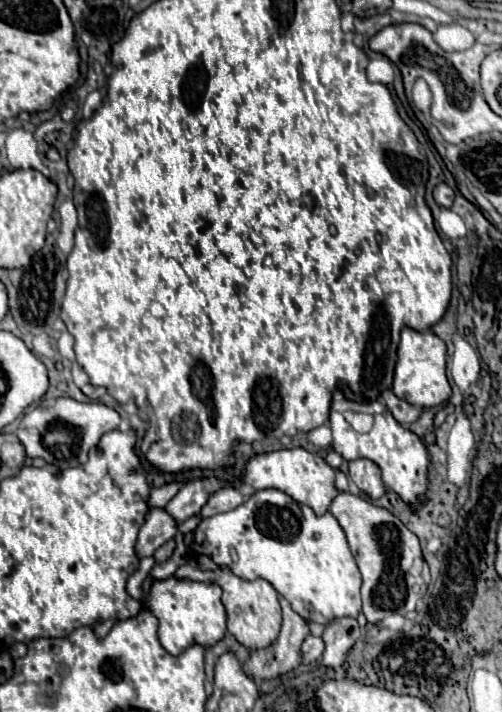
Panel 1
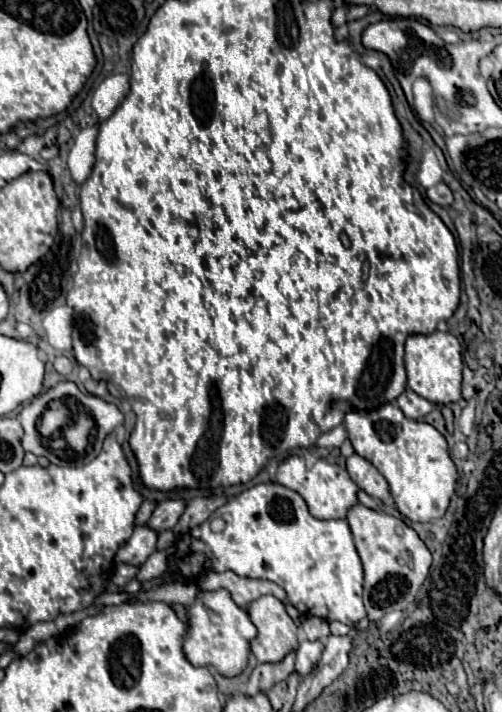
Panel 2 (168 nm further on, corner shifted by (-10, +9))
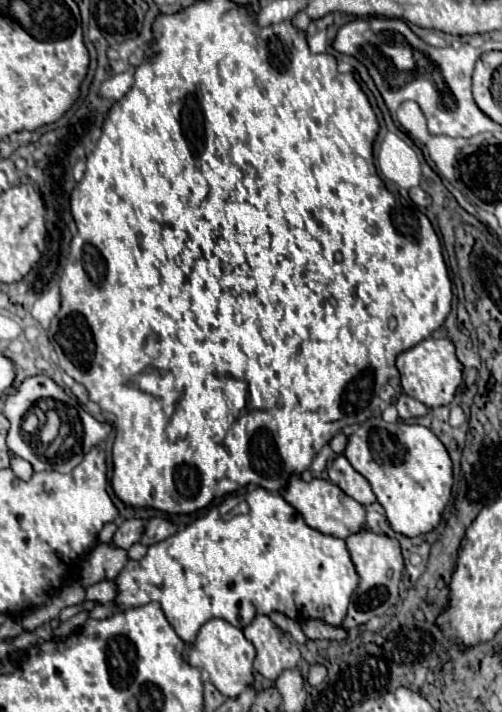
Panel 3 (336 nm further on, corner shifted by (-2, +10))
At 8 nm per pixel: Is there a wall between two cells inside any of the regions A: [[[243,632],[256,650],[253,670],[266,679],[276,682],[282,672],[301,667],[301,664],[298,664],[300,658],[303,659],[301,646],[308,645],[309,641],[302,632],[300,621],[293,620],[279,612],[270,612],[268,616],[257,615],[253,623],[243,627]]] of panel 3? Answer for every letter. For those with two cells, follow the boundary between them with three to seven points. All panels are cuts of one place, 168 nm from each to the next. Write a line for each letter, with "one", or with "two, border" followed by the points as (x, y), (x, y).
A: two, border (266, 616), (285, 630), (300, 646)

